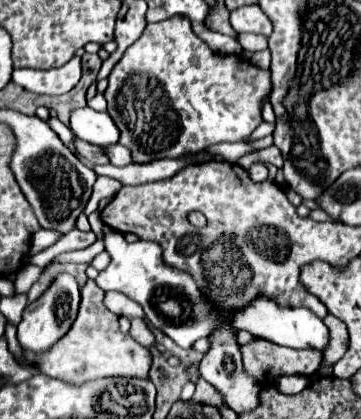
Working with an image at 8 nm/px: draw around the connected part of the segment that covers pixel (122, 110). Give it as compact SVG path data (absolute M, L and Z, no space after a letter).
M172 16L170 20L148 24L144 34L126 50L124 58L114 66L114 70L108 76L108 88L104 92L104 98L108 102L108 114L120 130L120 140L118 142L130 150L132 164L148 164L148 162L154 162L154 160L160 160L160 158L178 158L178 156L184 156L184 154L190 154L190 152L196 154L196 152L200 152L200 150L204 150L212 144L220 144L220 142L242 142L262 122L262 104L266 102L270 92L272 92L270 70L262 70L262 68L254 66L252 62L244 60L242 56L224 56L224 54L212 52L208 48L208 44L202 42L192 32L192 24L190 24L190 20L186 20L186 16Z

